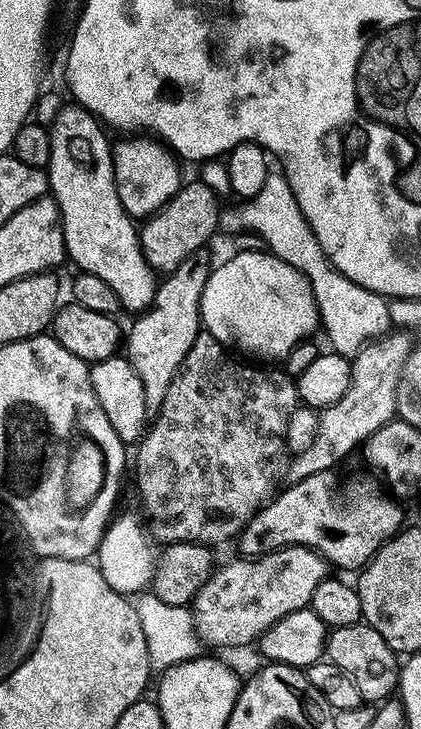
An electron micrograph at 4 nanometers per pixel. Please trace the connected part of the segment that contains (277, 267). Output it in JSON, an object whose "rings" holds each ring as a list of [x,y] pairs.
{"rings":[[[267,250],[240,252],[225,264],[217,263],[208,274],[208,281],[200,295],[200,319],[203,331],[237,353],[249,352],[260,362],[283,361],[299,344],[305,343],[321,327],[320,310],[312,293],[310,282],[301,272],[294,270]]]}

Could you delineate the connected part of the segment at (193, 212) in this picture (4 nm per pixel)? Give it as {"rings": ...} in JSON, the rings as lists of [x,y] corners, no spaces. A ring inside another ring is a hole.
{"rings":[[[196,180],[193,184],[185,183],[172,197],[160,207],[159,212],[152,213],[143,221],[139,229],[140,245],[148,265],[157,273],[173,272],[186,258],[201,251],[204,243],[222,224],[222,207],[216,201],[216,192],[208,184]],[[144,224],[144,228],[143,228]]]}

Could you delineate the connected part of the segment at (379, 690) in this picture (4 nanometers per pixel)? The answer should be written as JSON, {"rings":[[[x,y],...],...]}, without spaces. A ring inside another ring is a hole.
{"rings":[[[361,622],[331,629],[327,633],[326,658],[331,664],[338,666],[338,670],[354,678],[354,686],[358,686],[361,701],[384,702],[397,691],[402,667],[401,657],[390,650],[390,646],[386,646],[382,634],[378,634],[374,626]]]}

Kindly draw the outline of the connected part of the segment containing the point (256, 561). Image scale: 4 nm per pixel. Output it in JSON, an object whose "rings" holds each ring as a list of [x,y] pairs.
{"rings":[[[295,546],[291,548],[279,548],[276,552],[268,552],[264,556],[257,556],[255,558],[235,558],[229,564],[221,563],[217,567],[216,572],[210,578],[210,582],[206,582],[206,586],[196,595],[194,601],[194,615],[196,618],[196,632],[199,634],[201,641],[205,645],[213,644],[216,648],[240,648],[243,644],[259,641],[264,632],[270,630],[272,626],[280,619],[284,618],[288,614],[292,614],[295,611],[302,610],[303,608],[311,605],[314,598],[314,590],[318,590],[318,582],[329,579],[330,564],[319,552],[314,548],[297,548]]]}

